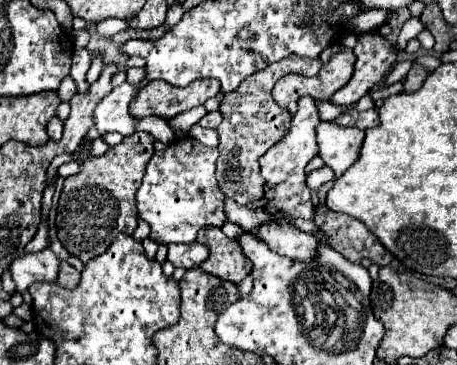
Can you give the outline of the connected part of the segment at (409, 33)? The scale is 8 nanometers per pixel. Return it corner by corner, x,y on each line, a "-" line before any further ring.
410,17
410,19
404,23
402,31
400,31
400,37
398,37
398,51
404,51
404,49
406,49
406,43
408,43
410,39
414,39
422,29
424,29
424,25
420,23
420,19

